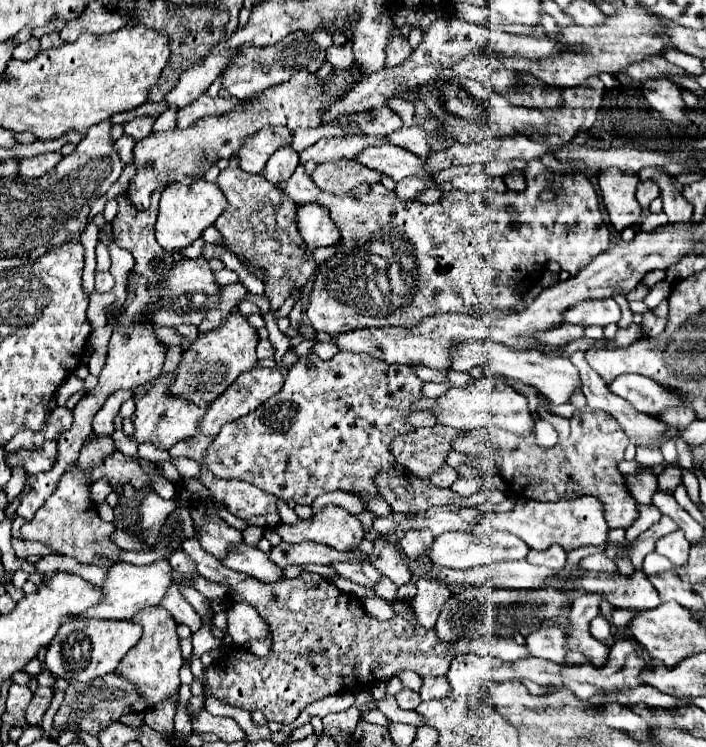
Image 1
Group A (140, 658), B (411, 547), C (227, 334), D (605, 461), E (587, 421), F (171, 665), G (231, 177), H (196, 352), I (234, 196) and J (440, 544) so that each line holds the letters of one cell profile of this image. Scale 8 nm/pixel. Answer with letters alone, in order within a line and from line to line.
A F
B
C H
D E
G I
J

